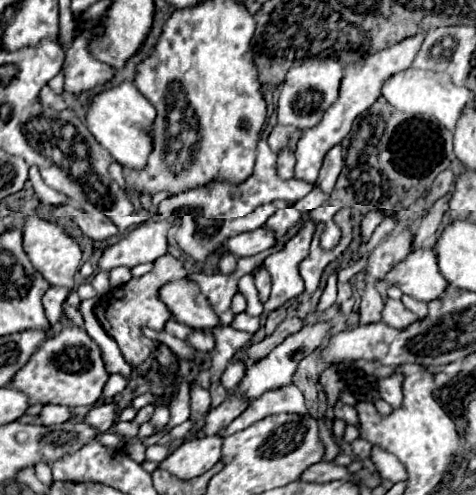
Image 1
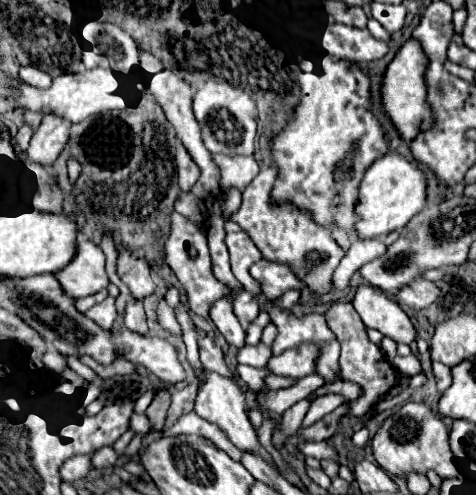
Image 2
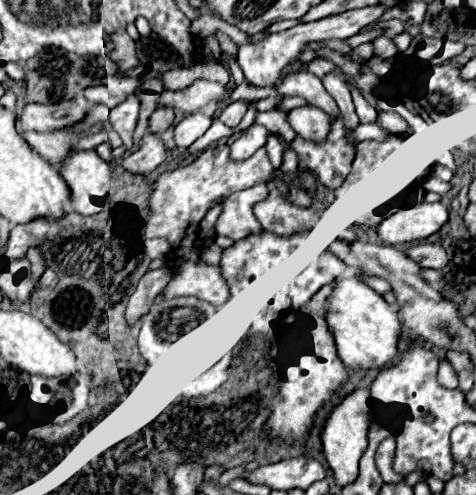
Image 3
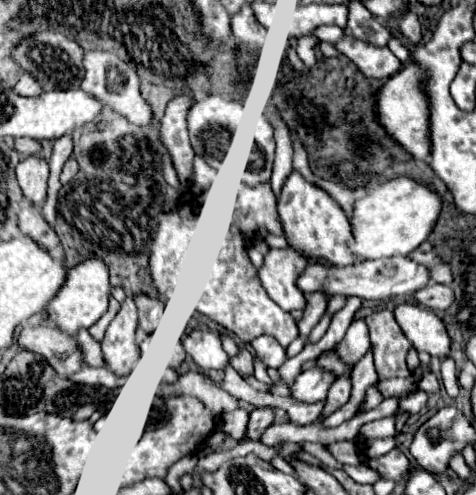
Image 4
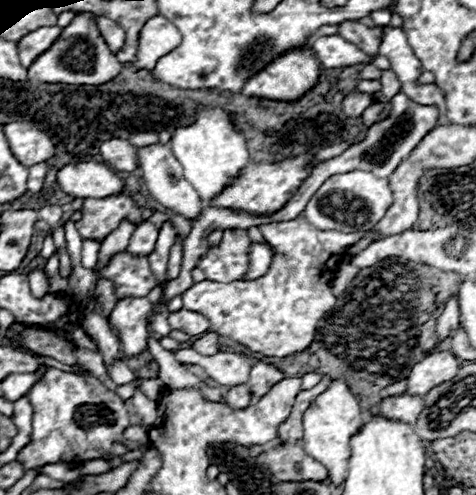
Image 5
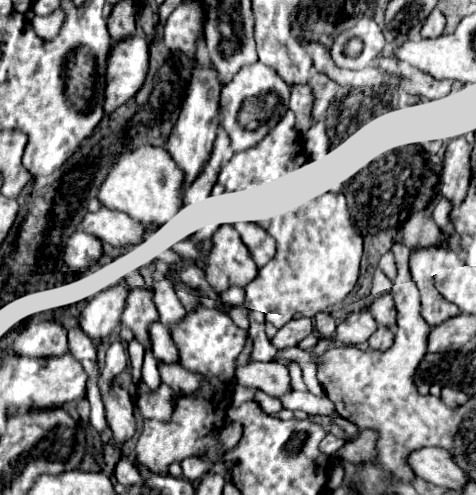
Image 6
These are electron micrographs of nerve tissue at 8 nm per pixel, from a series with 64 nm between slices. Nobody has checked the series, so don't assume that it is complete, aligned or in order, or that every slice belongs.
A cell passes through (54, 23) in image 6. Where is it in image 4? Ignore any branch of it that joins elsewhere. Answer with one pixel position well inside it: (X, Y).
(462, 89)

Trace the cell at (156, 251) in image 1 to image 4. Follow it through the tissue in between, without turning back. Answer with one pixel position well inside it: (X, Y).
(423, 328)

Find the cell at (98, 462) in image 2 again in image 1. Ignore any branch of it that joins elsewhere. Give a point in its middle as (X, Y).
(362, 449)

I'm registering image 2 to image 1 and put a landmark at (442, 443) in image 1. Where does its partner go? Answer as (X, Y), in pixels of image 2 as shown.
(33, 427)

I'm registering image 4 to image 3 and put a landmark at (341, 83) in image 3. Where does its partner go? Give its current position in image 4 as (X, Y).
(338, 426)

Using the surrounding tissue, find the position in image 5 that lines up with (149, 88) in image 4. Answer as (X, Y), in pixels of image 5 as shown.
(437, 223)

